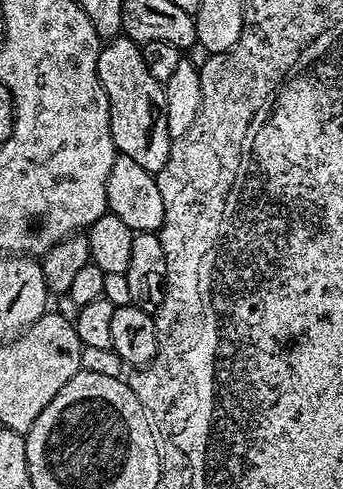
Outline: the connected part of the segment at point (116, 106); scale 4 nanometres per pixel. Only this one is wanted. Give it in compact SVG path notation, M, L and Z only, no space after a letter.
M123 35L105 40L98 55L98 79L110 103L110 135L116 144L117 154L134 159L138 167L146 167L146 171L150 174L159 173L160 168L166 163L174 138L168 134L166 127L164 86L158 83L158 79L154 79L154 75L150 75L150 71L146 68L146 59L142 59L141 46Z

